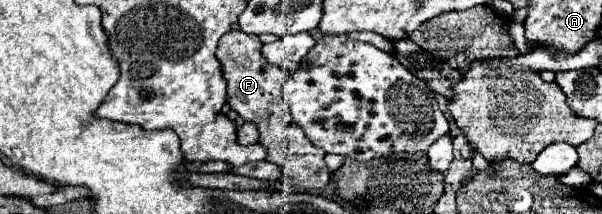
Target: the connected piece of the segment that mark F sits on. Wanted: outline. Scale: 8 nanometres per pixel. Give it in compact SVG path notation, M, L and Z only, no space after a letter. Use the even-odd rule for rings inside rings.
M229 31L219 41L217 59L221 63L223 77L227 81L227 103L233 111L239 113L247 123L255 123L259 129L259 143L267 149L267 161L277 163L283 171L283 183L301 189L321 189L329 183L331 173L323 161L325 151L317 149L301 131L301 127L293 121L289 113L289 105L283 105L285 99L279 95L281 87L287 79L287 73L271 65L261 55L261 41L255 35L247 35L243 31Z

